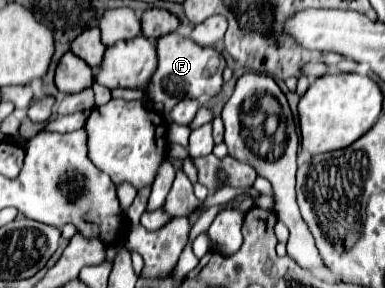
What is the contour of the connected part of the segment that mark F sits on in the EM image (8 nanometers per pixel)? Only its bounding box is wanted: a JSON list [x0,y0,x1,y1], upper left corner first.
[111,32,225,112]

